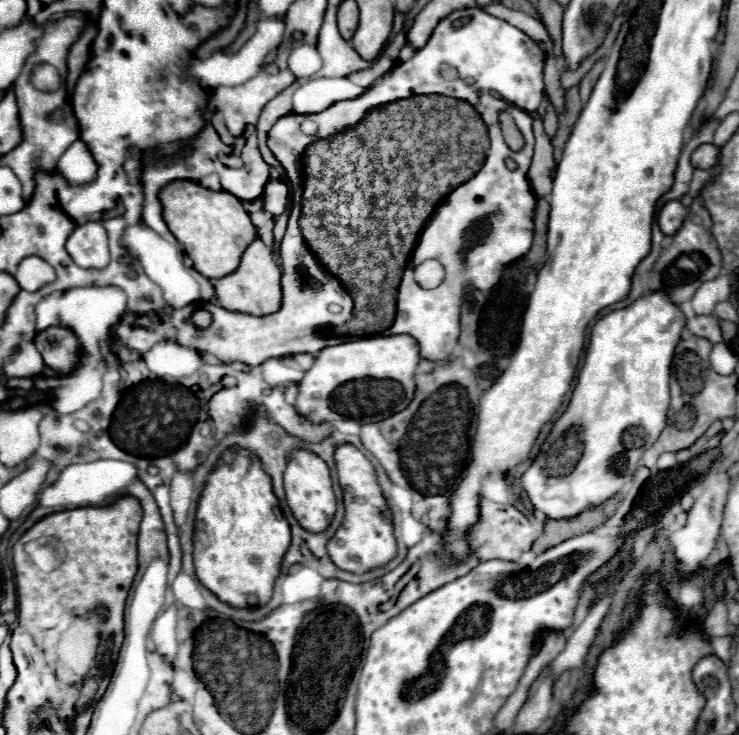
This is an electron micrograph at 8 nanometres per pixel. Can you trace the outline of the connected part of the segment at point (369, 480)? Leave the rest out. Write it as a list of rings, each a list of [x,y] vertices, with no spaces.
[[[354,445],[338,447],[336,467],[338,467],[338,481],[344,491],[346,517],[342,527],[328,541],[328,555],[340,569],[350,573],[366,573],[384,567],[388,561],[396,557],[398,547],[392,527],[392,513],[386,505],[382,487],[376,479],[376,471],[372,463]]]

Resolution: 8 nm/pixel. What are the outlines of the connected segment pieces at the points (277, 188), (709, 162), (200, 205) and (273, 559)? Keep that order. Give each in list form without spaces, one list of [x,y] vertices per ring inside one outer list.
[[[268,181],[266,187],[264,187],[262,201],[264,201],[264,209],[270,215],[278,217],[284,211],[286,201],[288,201],[288,187],[286,187],[286,183],[282,183],[282,181]]]
[[[700,145],[694,153],[692,153],[692,165],[696,169],[710,169],[716,161],[718,161],[720,149],[714,145]]]
[[[172,181],[162,187],[158,199],[164,207],[162,215],[168,229],[184,245],[194,269],[208,279],[218,279],[232,273],[240,263],[244,247],[256,239],[256,229],[246,209],[240,199],[228,191],[210,191],[194,181]]]
[[[228,449],[202,491],[196,521],[202,525],[206,545],[194,539],[194,567],[200,583],[222,603],[234,609],[254,609],[270,601],[280,575],[282,559],[290,547],[290,525],[284,519],[272,483],[250,451]]]

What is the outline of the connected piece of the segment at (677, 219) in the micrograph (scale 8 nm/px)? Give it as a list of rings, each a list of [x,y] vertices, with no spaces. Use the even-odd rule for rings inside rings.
[[[668,201],[658,213],[658,225],[660,225],[662,233],[664,235],[674,235],[682,225],[684,215],[686,215],[686,209],[680,201]]]

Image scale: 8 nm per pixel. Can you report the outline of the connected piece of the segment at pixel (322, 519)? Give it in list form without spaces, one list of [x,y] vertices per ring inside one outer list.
[[[296,451],[284,471],[284,489],[288,505],[302,529],[306,529],[308,533],[322,533],[328,529],[330,519],[336,513],[336,495],[332,489],[328,465],[318,455],[308,451]]]

